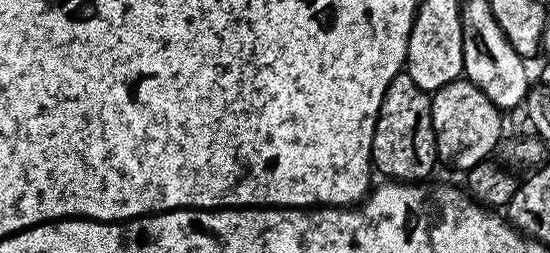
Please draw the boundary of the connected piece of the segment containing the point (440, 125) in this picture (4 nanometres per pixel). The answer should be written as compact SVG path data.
M458 78L450 81L449 84L442 85L437 91L431 92L432 96L432 120L434 121L434 137L436 138L436 154L439 162L444 163L448 167L453 167L456 171L467 173L473 167L485 162L489 158L488 155L497 150L501 146L502 140L505 138L504 119L501 108L494 105L494 101L490 101L490 97L486 97L486 93L482 93L482 89L478 89L478 85L474 85L469 79Z

